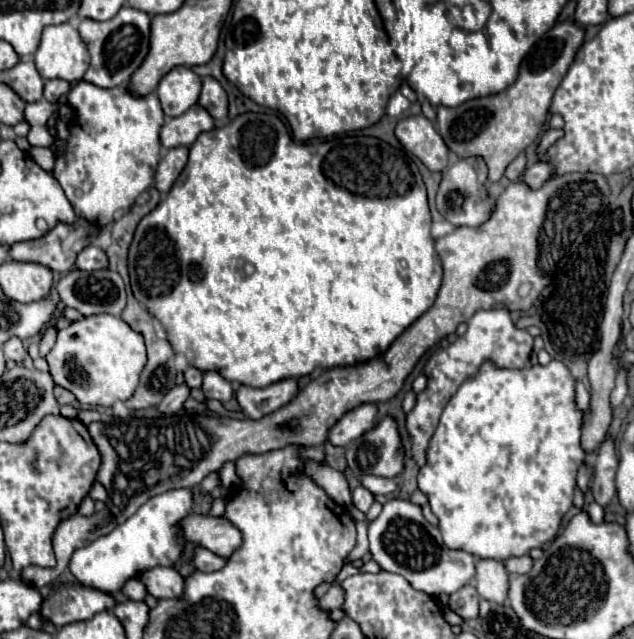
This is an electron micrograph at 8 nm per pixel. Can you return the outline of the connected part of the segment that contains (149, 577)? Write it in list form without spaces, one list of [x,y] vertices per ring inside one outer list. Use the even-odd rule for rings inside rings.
[[[154,567],[142,573],[140,579],[156,599],[174,599],[184,593],[184,577],[172,567]]]

